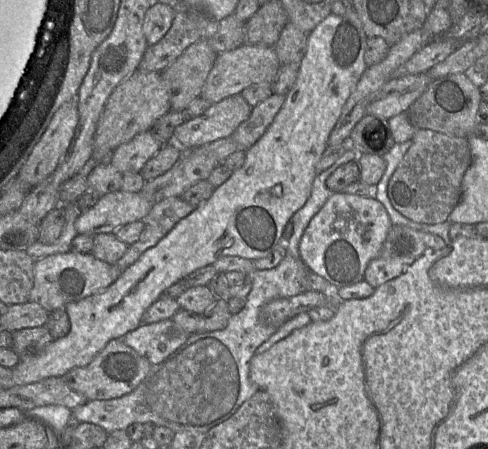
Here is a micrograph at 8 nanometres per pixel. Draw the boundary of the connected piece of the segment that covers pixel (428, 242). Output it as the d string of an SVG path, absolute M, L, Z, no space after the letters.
M392 225L379 255L366 267L364 280L374 289L402 274L422 255L446 247L438 235Z

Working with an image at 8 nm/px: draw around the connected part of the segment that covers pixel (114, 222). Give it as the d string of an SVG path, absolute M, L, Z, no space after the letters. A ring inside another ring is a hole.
M118 190L99 196L97 203L81 212L75 222L77 234L95 236L99 233L114 233L130 222L144 220L153 202L141 192Z

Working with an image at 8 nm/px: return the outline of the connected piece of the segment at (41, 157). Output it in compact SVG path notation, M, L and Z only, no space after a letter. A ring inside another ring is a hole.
M76 100L64 103L53 115L51 122L27 161L18 179L29 190L50 176L67 153L79 123Z

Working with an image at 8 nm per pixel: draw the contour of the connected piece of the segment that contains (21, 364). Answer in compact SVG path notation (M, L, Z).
M353 10L345 16L329 14L309 34L304 57L294 86L288 92L285 102L272 124L259 140L248 150L241 168L222 185L215 188L211 197L179 220L159 242L147 249L132 265L127 267L105 290L66 304L70 320L70 331L61 338L53 339L40 353L21 357L13 370L13 387L30 384L50 377L63 377L74 368L82 367L106 346L112 339L123 339L130 331L143 322L145 311L172 284L186 275L205 266L213 265L225 256L238 256L256 261L268 256L283 243L283 232L287 223L304 206L311 194L312 184L317 175L316 165L328 146L328 139L337 123L342 109L366 70L364 54L367 35Z

